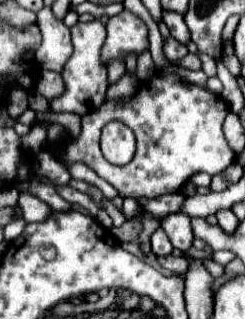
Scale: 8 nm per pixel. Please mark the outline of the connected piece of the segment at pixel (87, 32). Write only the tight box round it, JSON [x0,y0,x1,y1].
[50,19,108,115]

